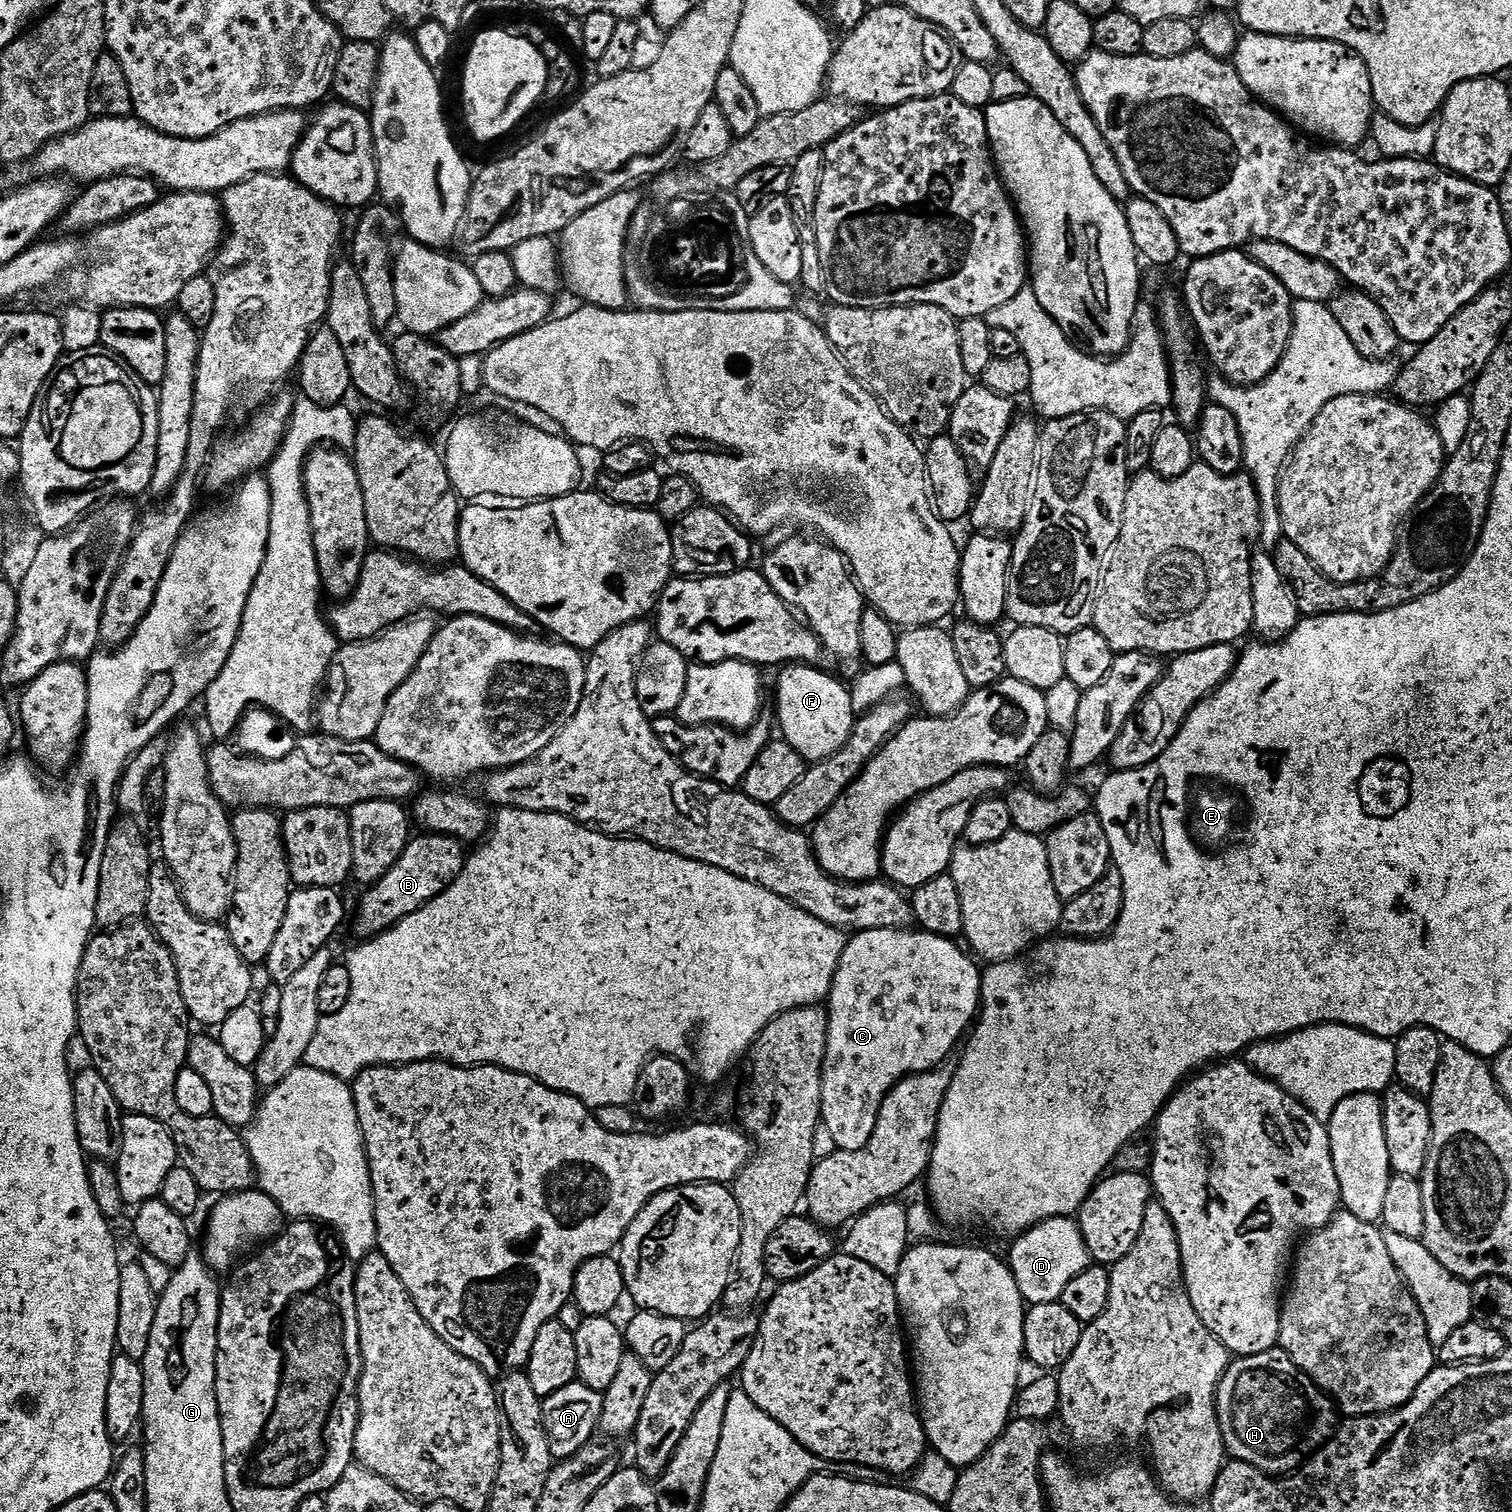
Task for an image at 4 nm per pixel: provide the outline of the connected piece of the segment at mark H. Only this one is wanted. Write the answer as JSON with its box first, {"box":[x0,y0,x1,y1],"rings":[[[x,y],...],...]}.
{"box":[1216,1350,1338,1474],"rings":[[[1279,1350],[1235,1357],[1220,1379],[1216,1391],[1216,1413],[1224,1435],[1225,1453],[1231,1459],[1241,1460],[1269,1474],[1295,1472],[1308,1457],[1332,1439],[1338,1427],[1338,1409],[1332,1397]]]}

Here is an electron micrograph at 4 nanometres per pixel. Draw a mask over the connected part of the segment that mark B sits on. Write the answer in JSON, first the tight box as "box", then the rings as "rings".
{"box":[352,834,466,941],"rings":[[[435,834],[413,835],[402,850],[398,862],[386,870],[386,874],[377,884],[371,885],[356,908],[356,917],[352,920],[352,932],[361,941],[373,940],[386,930],[393,928],[402,918],[410,918],[422,906],[426,906],[438,894],[459,878],[466,863],[465,841],[453,836]]]}

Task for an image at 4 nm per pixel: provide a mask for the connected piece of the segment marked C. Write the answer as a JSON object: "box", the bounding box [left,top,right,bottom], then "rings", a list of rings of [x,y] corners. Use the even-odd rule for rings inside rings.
{"box":[820,928,982,1151],"rings":[[[903,928],[866,930],[865,932],[855,933],[849,939],[846,950],[842,954],[842,962],[838,966],[836,977],[832,983],[832,991],[828,993],[826,1001],[828,1041],[826,1042],[824,1077],[822,1078],[822,1102],[820,1103],[822,1126],[826,1130],[830,1130],[830,1138],[834,1138],[839,1151],[862,1150],[866,1146],[866,1142],[870,1142],[870,1134],[874,1134],[874,1126],[878,1122],[878,1110],[895,1084],[908,1076],[913,1076],[919,1072],[929,1072],[931,1068],[938,1067],[946,1057],[957,1051],[958,1045],[965,1039],[969,1029],[973,1027],[980,1011],[980,978],[982,972],[979,967],[976,969],[977,961],[963,948],[964,953],[958,945],[959,943],[956,940],[948,940],[944,936],[935,936],[923,930],[905,930]]]}

